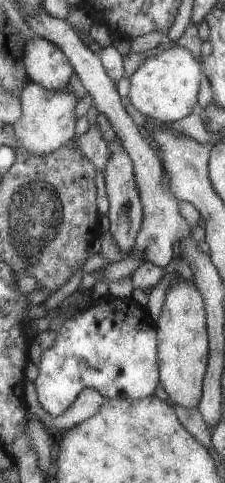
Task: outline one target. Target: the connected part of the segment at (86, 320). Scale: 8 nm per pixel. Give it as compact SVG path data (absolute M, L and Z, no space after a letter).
M103 296L63 323L57 330L55 342L43 352L37 366L39 375L34 384L44 410L55 417L65 414L77 396L89 387L99 390L104 398L126 397L137 400L153 395L160 380L160 362L156 356L157 330L147 310L142 309L131 298L123 303L114 303L109 296Z

